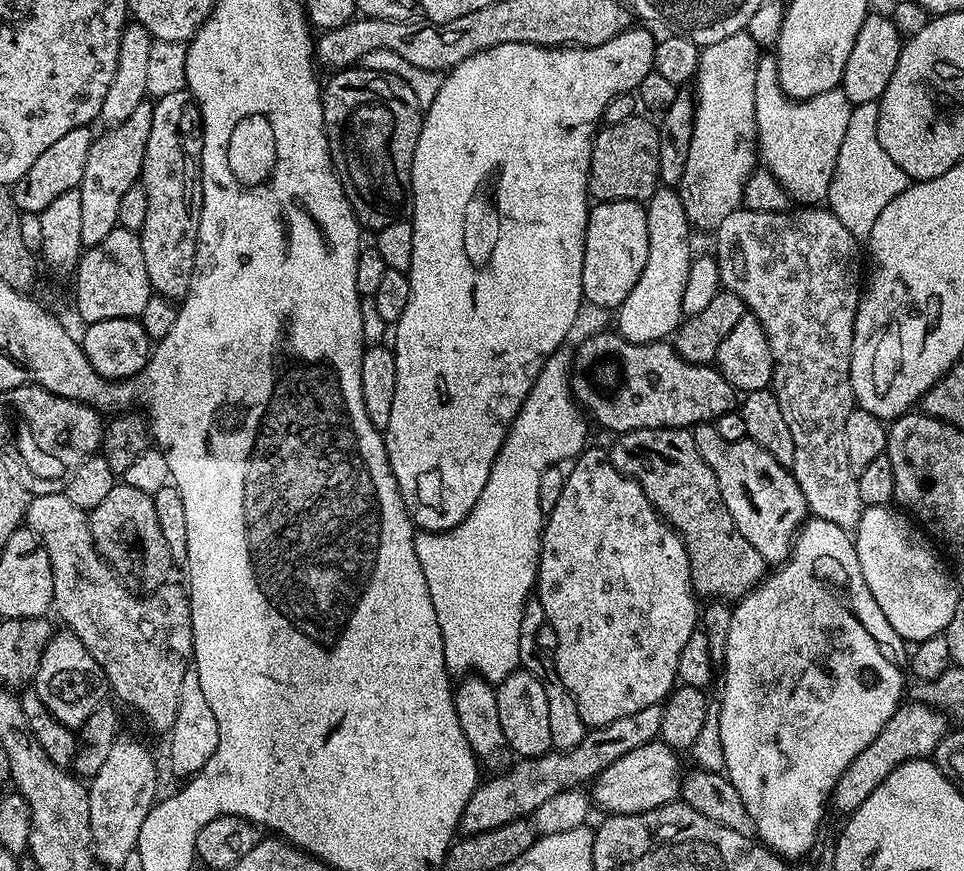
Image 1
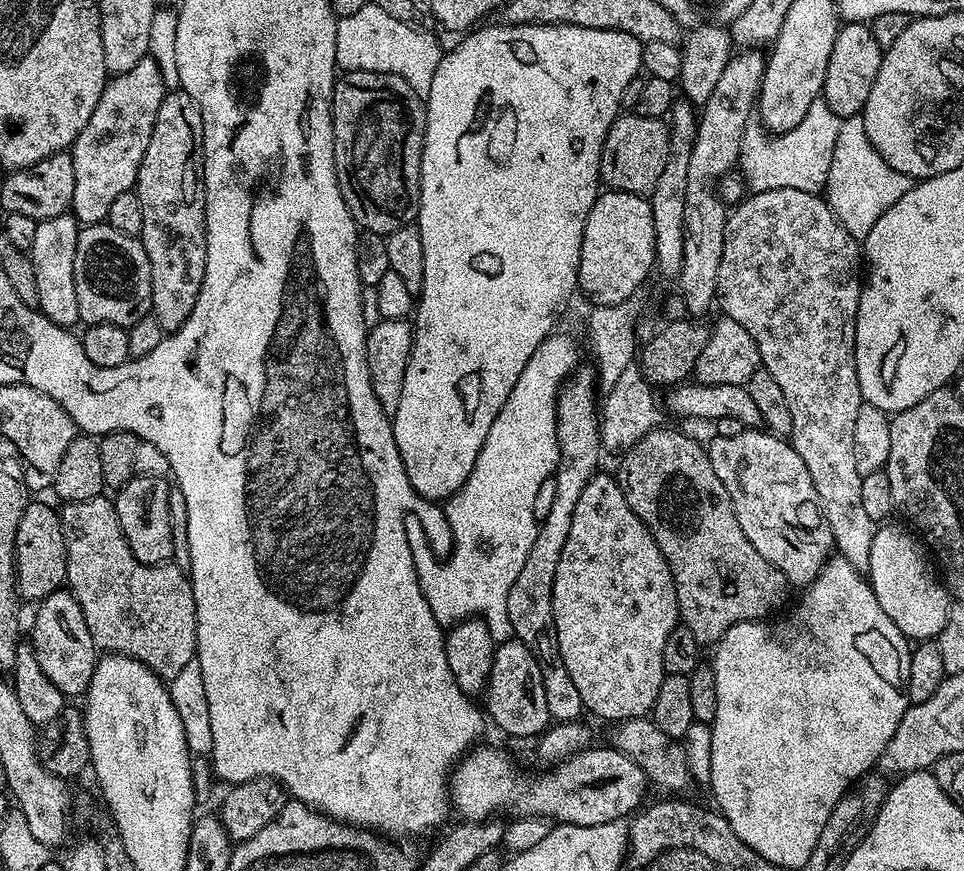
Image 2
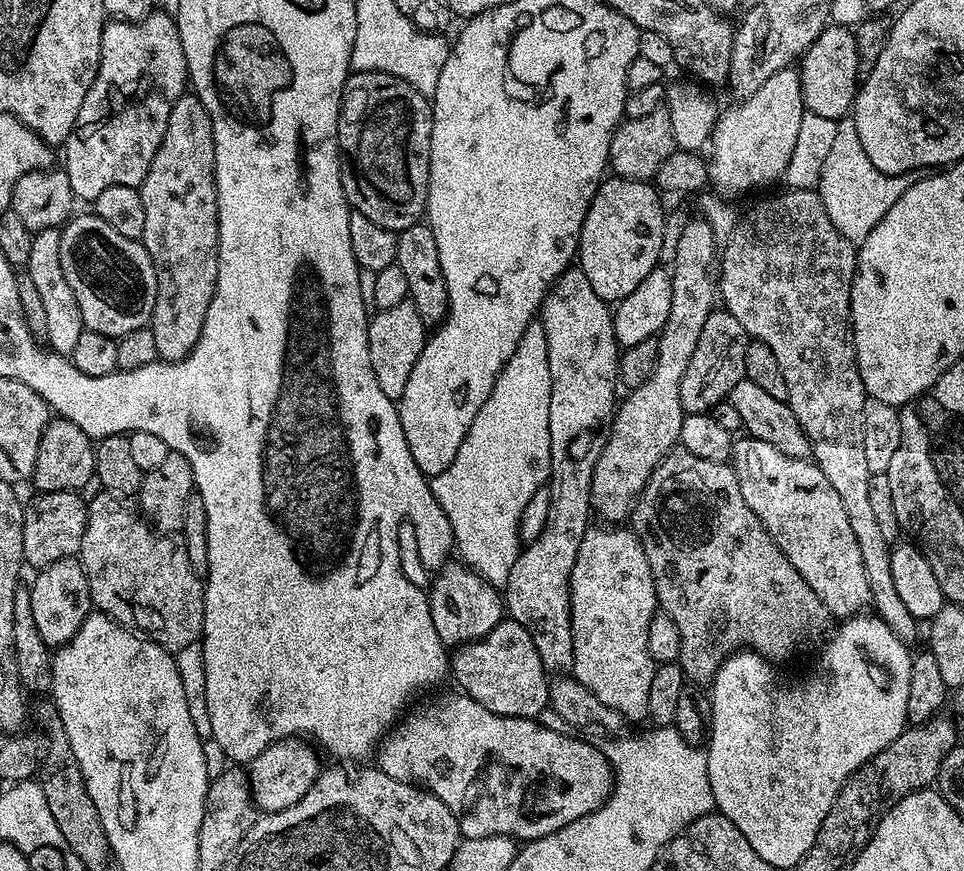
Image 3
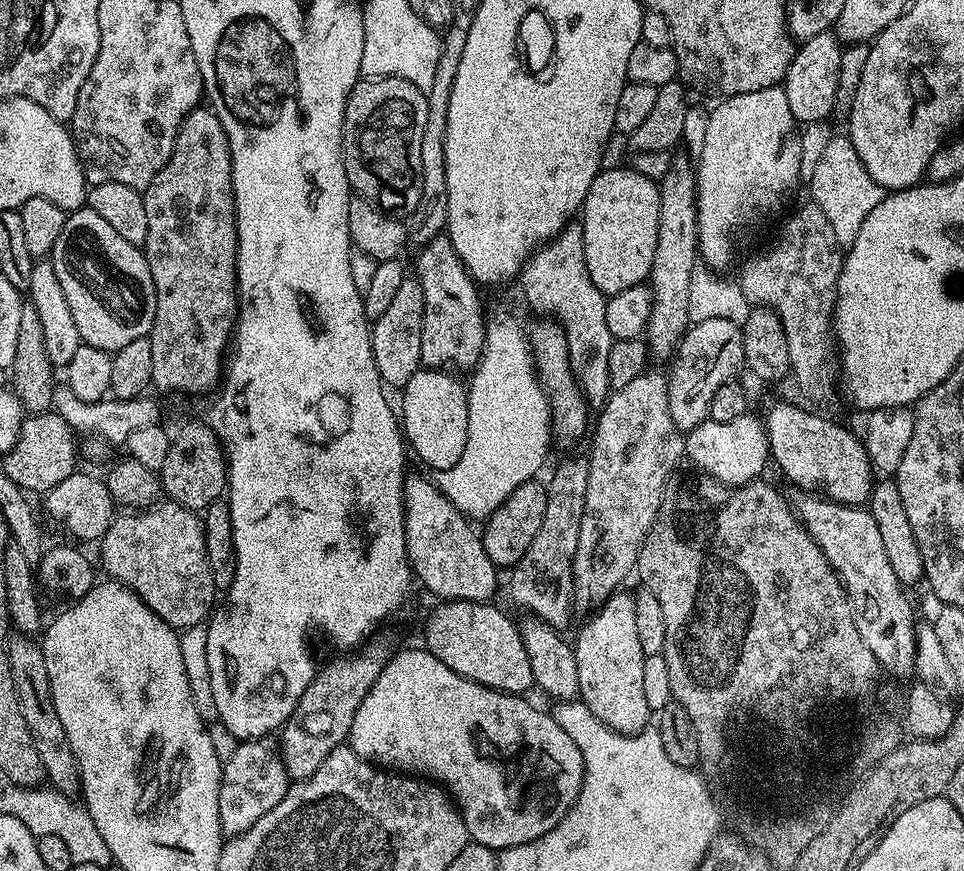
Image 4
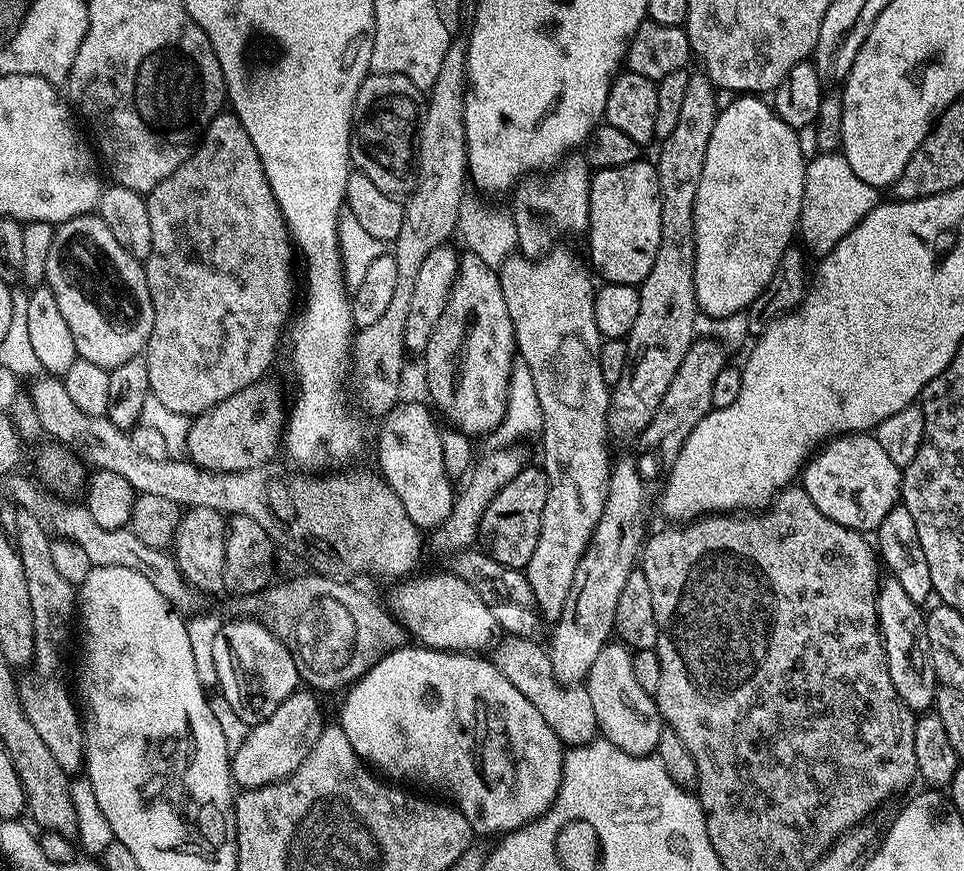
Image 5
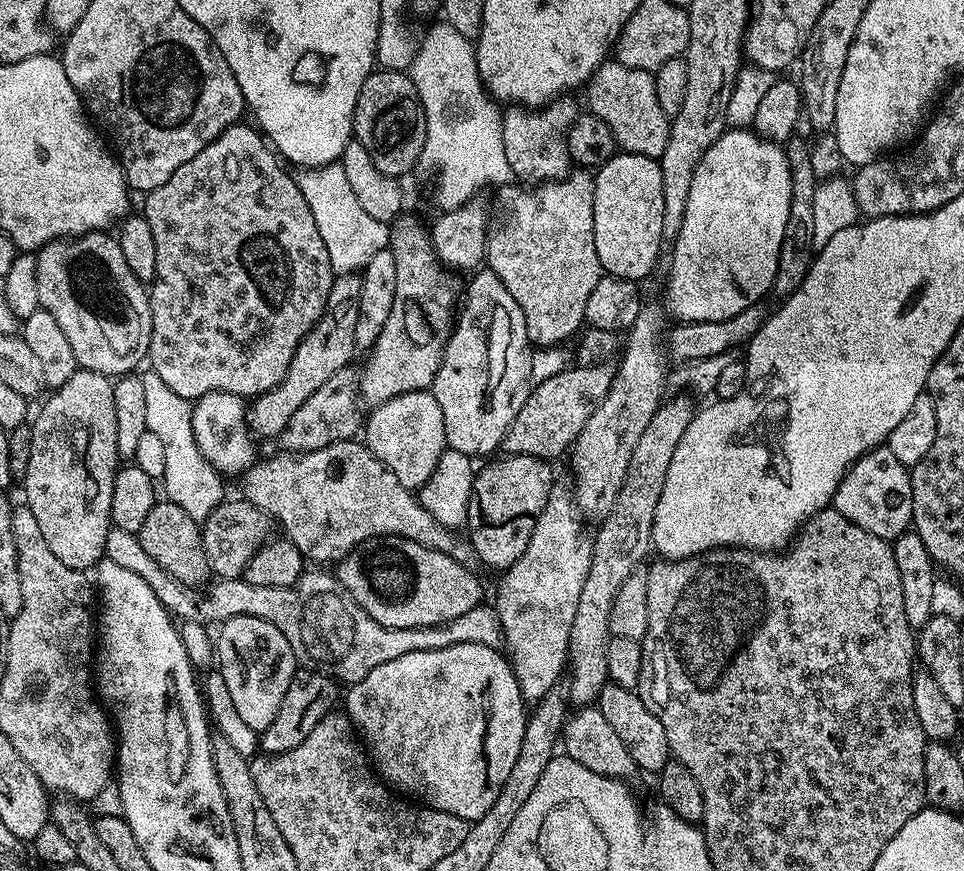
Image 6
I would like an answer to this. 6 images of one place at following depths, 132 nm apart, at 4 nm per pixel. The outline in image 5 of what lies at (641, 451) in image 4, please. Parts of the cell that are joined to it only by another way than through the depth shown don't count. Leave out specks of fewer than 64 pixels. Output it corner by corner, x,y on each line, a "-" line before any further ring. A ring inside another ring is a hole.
620,460
611,465
608,473
608,497
606,504
602,510
602,516
598,518
594,534
590,538
590,542
586,546
586,550
582,554
582,558
578,562
578,570
574,570
574,583
570,586
570,594
566,594
566,606
562,610
562,614
551,625
552,641
546,644
550,664
553,667
552,676
562,685
583,685
590,674
590,666
594,666
594,661
597,660
598,654
602,654
604,645
609,643
610,637
613,635
616,626
616,611
618,610
618,597
622,595
622,589
626,586
626,578
630,578
630,574
637,567
638,557
642,552
642,545
646,540
646,531
644,527
648,524
648,488
644,485
644,480
640,477
640,472
636,469
636,464
632,460

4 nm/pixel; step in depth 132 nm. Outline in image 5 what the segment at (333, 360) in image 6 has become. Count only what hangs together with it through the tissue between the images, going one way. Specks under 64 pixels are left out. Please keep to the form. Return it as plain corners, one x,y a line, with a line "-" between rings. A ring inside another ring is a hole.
257,382
246,386
238,394
195,417
186,438
187,459
207,472
245,472
251,468
264,468
267,460
281,449
282,433
286,427
286,404
280,401
279,390
268,383

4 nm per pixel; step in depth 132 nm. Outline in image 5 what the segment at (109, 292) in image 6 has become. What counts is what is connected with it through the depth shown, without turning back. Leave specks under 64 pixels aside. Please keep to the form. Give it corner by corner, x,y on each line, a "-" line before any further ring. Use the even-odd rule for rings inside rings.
99,214
74,216
56,228
54,242
50,242
50,258
46,258
44,279
66,317
66,326
70,326
79,359
111,370
122,366
122,362
130,362
130,358
147,349
150,330
154,326
154,306
150,302
150,286
146,282
143,263
122,250
118,238
110,234
110,226
106,226

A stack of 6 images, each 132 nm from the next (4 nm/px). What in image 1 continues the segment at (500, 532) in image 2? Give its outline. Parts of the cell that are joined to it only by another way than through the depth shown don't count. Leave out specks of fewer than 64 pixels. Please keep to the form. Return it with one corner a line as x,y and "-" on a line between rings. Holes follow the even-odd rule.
561,346
542,366
530,394
526,394
526,402
522,402
522,410
508,427
478,502
474,502
464,521
445,532
420,530
413,535
422,574
426,574
426,586
430,586
430,602
434,602
434,614
438,614
438,630
442,630
442,650
446,654
444,665
449,673
475,674
499,682
517,671
520,664
522,614
524,603
536,587
540,535
544,533
546,519
538,502
538,481
551,464
571,461
589,443
589,421
572,395
572,353
571,347

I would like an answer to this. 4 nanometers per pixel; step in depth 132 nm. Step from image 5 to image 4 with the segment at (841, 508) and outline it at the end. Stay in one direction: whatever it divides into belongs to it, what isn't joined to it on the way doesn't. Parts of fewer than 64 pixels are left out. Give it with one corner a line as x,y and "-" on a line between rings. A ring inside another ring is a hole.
780,400
768,408
768,413
763,413
762,419
764,429
768,435
768,451
771,463
780,467
780,472
793,484
800,488
804,494
819,494
827,496
829,500
836,500
839,504
850,504
853,506
864,506
868,503
868,497
872,494
874,483
874,469
870,458
864,449
863,439
856,436
848,428
819,416
819,411
809,410
807,407
799,408
796,404
787,404

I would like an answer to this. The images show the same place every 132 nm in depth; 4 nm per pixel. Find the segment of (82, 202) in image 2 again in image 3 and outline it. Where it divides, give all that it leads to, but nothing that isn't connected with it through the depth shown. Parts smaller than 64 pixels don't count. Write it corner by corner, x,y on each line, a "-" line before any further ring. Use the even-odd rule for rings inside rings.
154,10
149,16
143,16
141,20
117,20
112,18
104,25
98,74
94,78
90,90
86,90
86,98
82,98
82,110
78,110
78,118
74,122
74,130
62,145
62,151
64,151
62,167
64,173
70,178
70,186
74,190
77,201
84,202
84,200
88,200
88,202
94,202
98,198
98,194
102,194
102,190
106,190
109,186
140,187
150,170
150,162
154,162
154,154
158,154
158,146
166,134
166,122
170,122
170,110
174,110
174,102
178,102
178,98
185,95
186,89
189,87
186,54
182,54
182,38
178,38
176,17
169,13
167,16
166,13
160,11

